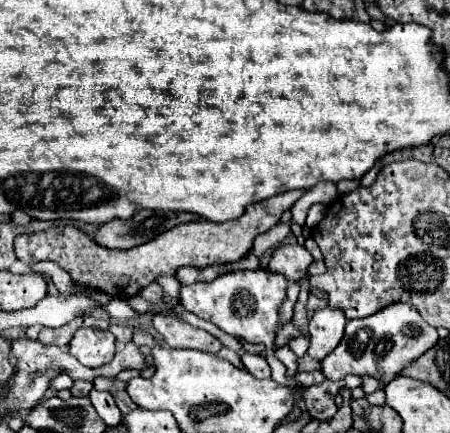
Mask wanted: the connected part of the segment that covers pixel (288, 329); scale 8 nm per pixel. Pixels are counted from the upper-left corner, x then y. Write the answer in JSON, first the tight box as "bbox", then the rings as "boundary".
{"bbox":[277,321,301,345],"boundary":[[[289,321],[289,323],[285,323],[281,329],[279,329],[279,333],[277,333],[277,345],[287,345],[291,339],[295,339],[295,337],[301,337],[301,329],[293,323],[293,321]]]}

